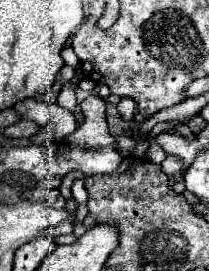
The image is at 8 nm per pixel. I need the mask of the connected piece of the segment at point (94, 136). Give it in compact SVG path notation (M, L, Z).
M91 95L79 107L81 107L85 119L71 135L65 138L65 142L83 149L99 146L116 149L117 145L114 137L109 133L105 119L105 101L97 95Z

